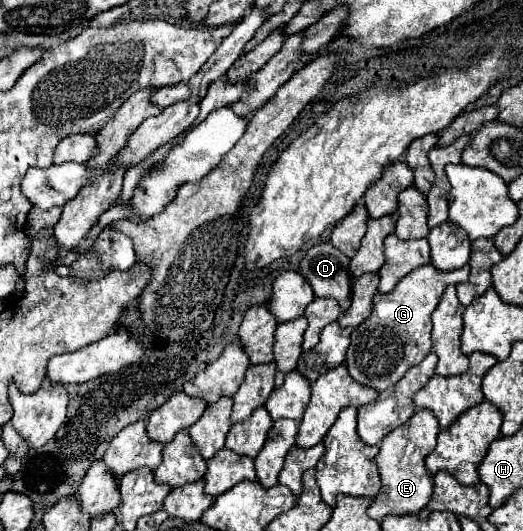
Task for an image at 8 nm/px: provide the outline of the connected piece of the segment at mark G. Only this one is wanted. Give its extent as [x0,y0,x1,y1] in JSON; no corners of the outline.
[346,264,470,392]

